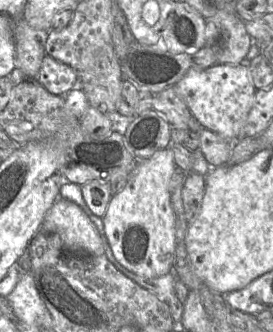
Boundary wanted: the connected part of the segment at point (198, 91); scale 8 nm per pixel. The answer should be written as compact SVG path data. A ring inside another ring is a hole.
M245 63L192 68L173 88L202 128L211 130L229 141L238 140L238 133L253 106L257 90Z

